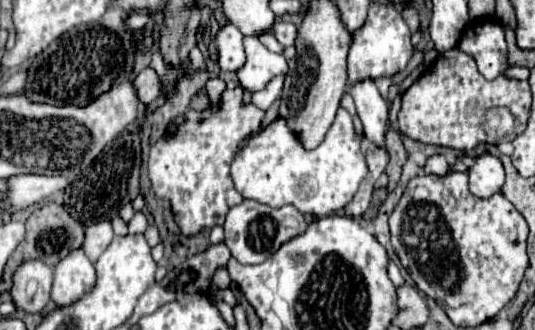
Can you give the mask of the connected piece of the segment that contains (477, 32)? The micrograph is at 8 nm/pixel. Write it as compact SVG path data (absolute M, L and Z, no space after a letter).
M472 20L456 48L476 60L478 72L486 80L494 80L508 68L504 26L498 20Z

